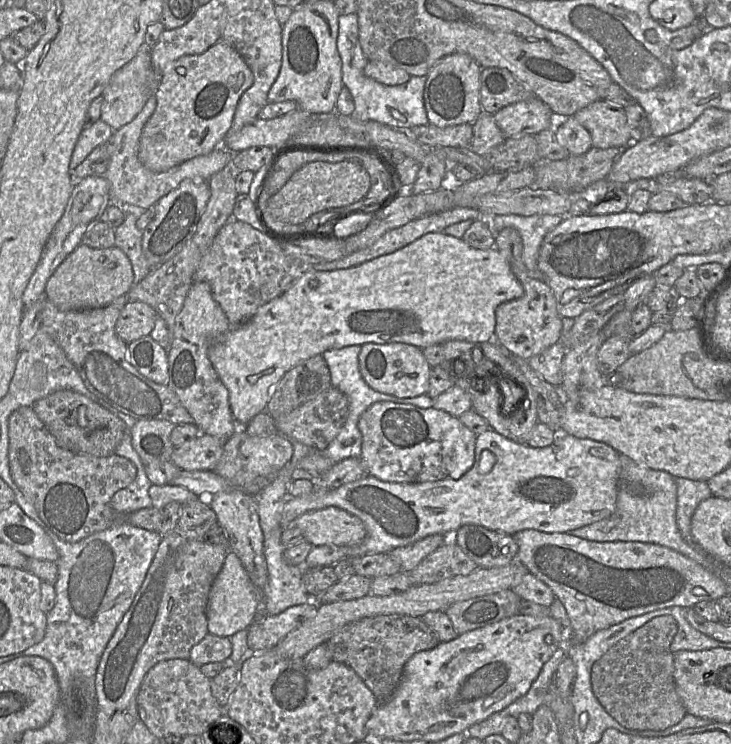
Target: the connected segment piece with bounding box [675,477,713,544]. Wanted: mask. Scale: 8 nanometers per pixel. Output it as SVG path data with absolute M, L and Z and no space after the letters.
M676 477L675 480L677 485L677 527L683 539L692 544L692 515L702 501L713 495L706 481L691 480L682 477Z

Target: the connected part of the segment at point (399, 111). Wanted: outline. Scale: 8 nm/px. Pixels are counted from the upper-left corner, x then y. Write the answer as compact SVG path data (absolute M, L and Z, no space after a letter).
M356 14L338 17L338 36L336 46L341 58L342 82L354 100L352 116L364 121L376 121L393 128L411 128L429 124L423 100L425 76L411 76L401 85L390 86L377 82L364 74L368 60L358 40L358 20Z

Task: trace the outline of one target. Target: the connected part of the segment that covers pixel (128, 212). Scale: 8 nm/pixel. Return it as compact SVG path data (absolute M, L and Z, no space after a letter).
M136 207L124 208L125 219L114 229L114 246L127 255L132 265L134 282L139 283L150 273L150 266L142 250L143 231L136 225L140 213L145 210Z

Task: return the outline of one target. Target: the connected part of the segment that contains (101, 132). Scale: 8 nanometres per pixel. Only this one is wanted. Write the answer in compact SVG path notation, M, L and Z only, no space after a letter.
M102 120L85 125L74 146L69 162L70 170L74 170L97 146L107 143L114 133L108 124Z

